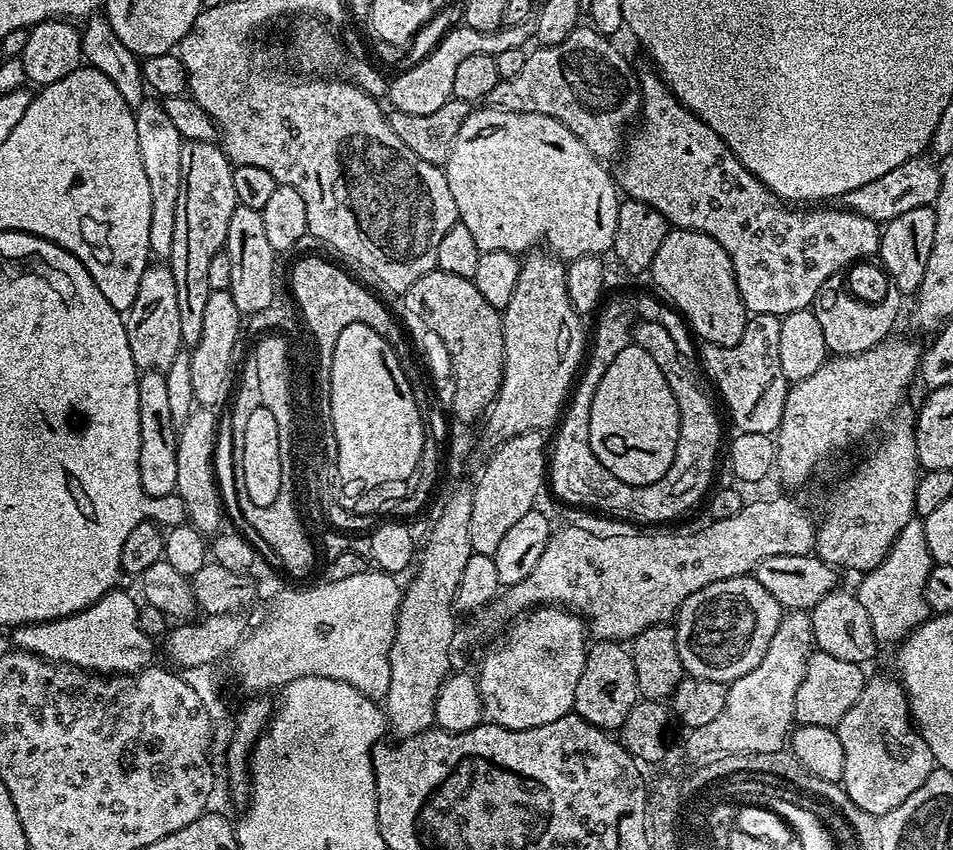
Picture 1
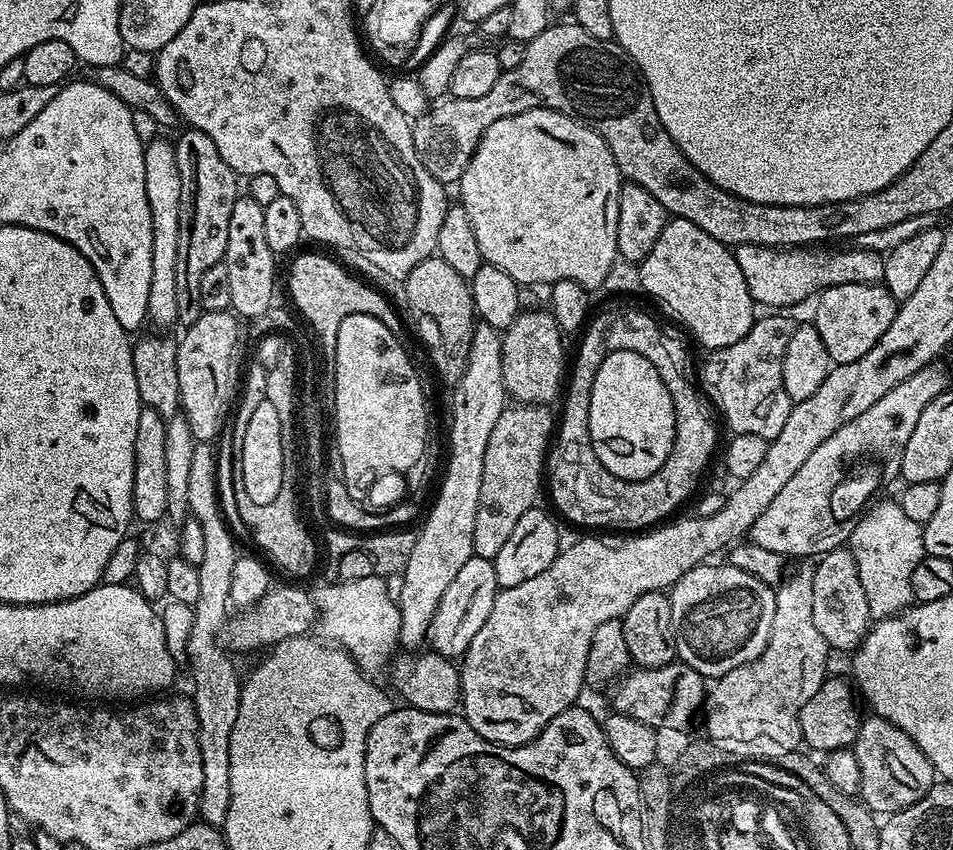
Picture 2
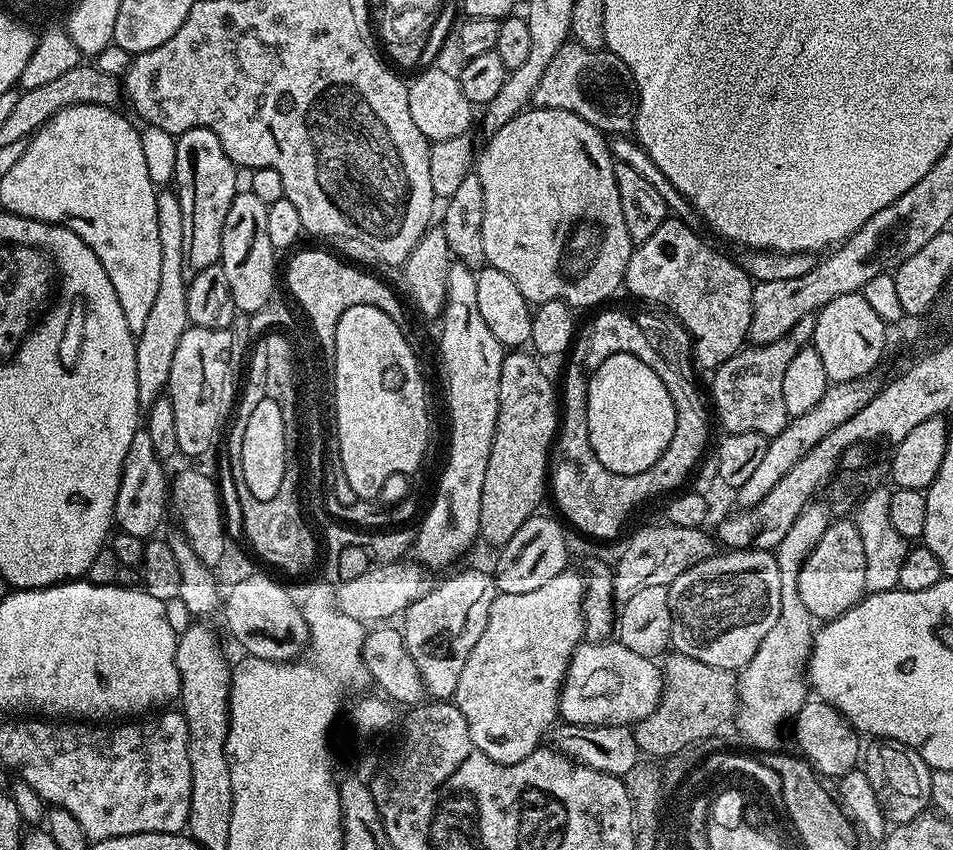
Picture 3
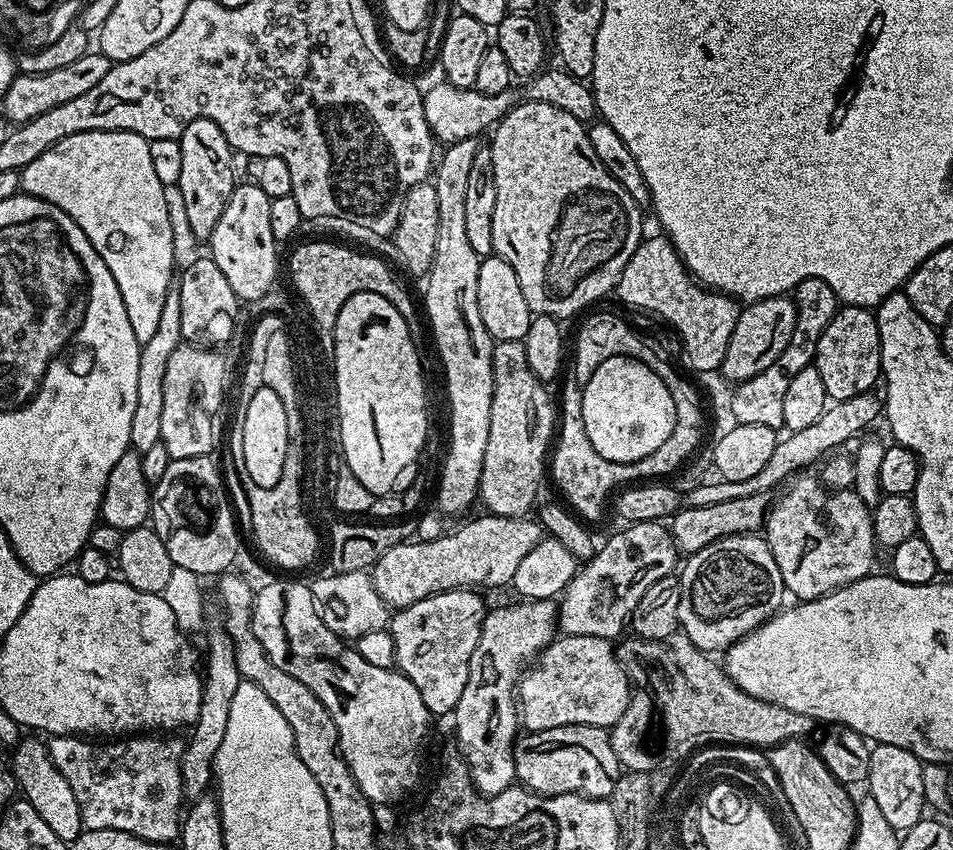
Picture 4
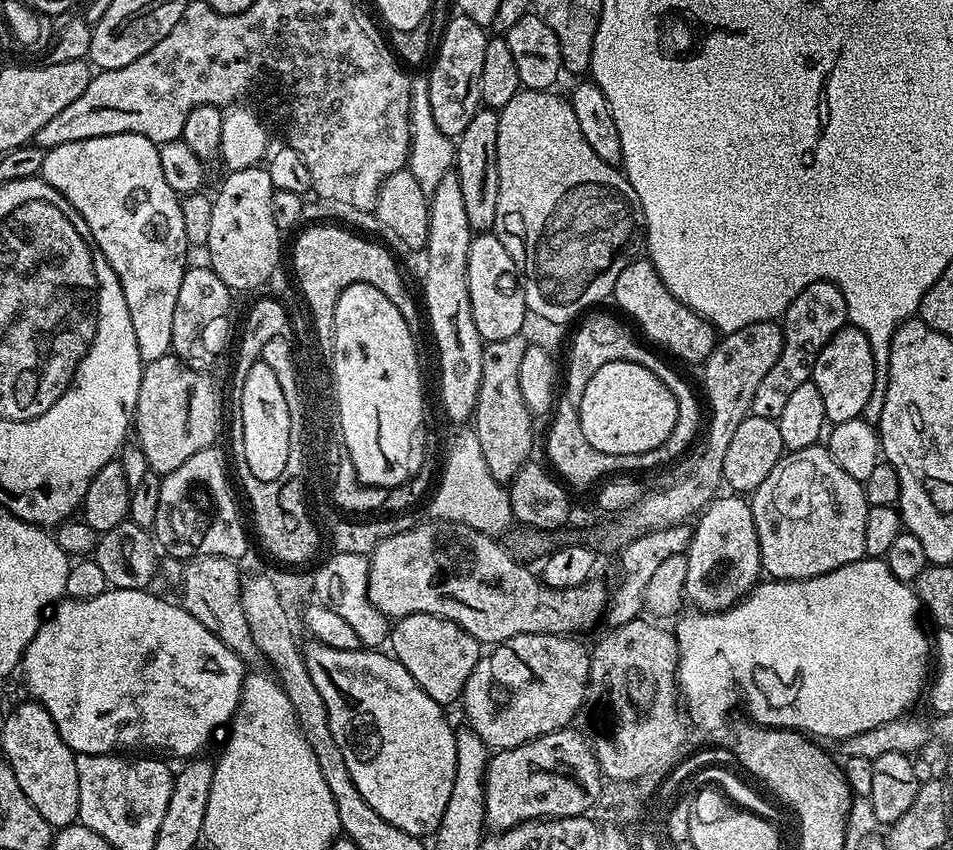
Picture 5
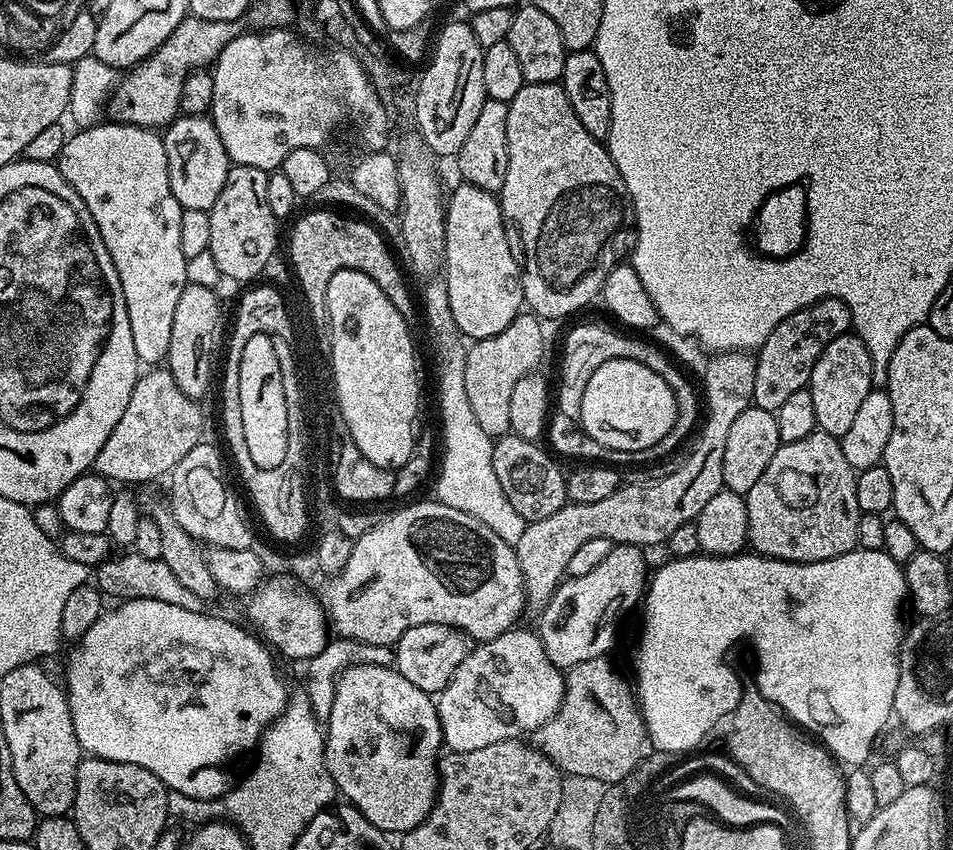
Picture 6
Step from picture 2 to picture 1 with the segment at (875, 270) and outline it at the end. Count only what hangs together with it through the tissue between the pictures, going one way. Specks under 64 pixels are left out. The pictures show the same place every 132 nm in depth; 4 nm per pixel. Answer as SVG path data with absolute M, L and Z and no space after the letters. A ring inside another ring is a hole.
M655 71L640 72L638 79L640 81L640 115L638 123L631 129L630 135L627 137L626 143L622 149L622 155L619 157L618 163L614 168L614 179L618 185L619 191L623 193L627 199L637 200L638 202L646 202L646 206L654 206L654 210L658 210L658 214L662 214L662 218L666 218L672 228L685 228L686 230L694 230L706 234L710 238L714 238L714 242L718 242L718 246L722 246L722 250L726 250L726 254L732 263L732 269L736 275L738 282L738 294L742 298L745 309L752 314L774 314L778 317L789 316L794 310L802 310L809 307L817 294L819 294L824 283L830 277L843 273L849 266L857 263L861 258L872 258L880 251L880 234L881 225L870 218L862 218L862 214L857 212L849 212L847 208L840 206L816 206L813 212L799 212L799 207L789 206L779 196L775 196L768 187L754 174L750 174L750 170L746 170L746 166L742 166L742 162L738 162L738 158L730 150L730 146L726 146L726 142L722 142L722 138L718 138L718 134L714 134L714 130L710 130L710 126L706 126L706 122L702 122L698 117L680 101L664 80Z

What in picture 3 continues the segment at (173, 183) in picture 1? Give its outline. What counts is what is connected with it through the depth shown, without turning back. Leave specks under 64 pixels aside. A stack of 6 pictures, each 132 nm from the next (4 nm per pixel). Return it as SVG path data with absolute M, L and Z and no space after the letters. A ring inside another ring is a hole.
M164 188L156 195L158 208L158 240L161 243L162 275L158 277L158 295L154 298L154 307L146 317L146 323L135 337L136 342L136 377L138 378L138 402L141 409L151 408L156 397L168 387L170 366L174 362L174 350L178 350L178 341L190 327L186 298L188 286L184 275L182 258L182 208L175 191Z

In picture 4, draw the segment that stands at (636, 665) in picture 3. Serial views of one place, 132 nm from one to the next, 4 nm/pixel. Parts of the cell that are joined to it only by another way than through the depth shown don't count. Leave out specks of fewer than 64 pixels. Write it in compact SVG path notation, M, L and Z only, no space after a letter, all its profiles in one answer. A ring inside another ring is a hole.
M560 634L520 677L518 715L528 732L571 724L611 729L628 709L629 699L628 673L616 659L613 641Z

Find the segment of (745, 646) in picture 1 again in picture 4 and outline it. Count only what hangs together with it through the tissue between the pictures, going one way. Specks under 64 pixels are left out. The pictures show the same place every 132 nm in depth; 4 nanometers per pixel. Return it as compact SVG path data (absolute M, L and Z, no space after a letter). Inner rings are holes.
M763 535L727 536L691 553L685 560L688 561L685 564L683 561L678 572L679 631L690 638L698 650L709 654L723 653L777 615L785 603L782 574Z

